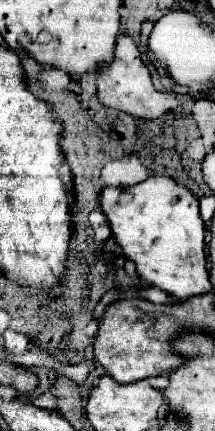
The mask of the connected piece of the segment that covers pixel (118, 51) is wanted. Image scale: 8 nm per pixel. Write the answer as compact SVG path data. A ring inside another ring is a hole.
M121 32L121 38L117 40L113 60L109 64L101 64L97 70L97 96L99 96L101 104L105 104L109 108L127 112L133 118L147 118L147 120L157 120L163 114L175 110L179 104L175 94L163 94L153 88L149 70L141 60L141 52L139 52L135 40L127 32Z

